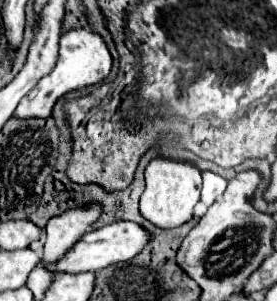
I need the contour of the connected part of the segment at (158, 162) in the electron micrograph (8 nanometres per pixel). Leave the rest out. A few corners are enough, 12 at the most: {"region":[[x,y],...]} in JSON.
{"region":[[153,157],[141,215],[173,229],[193,217],[201,171]]}

